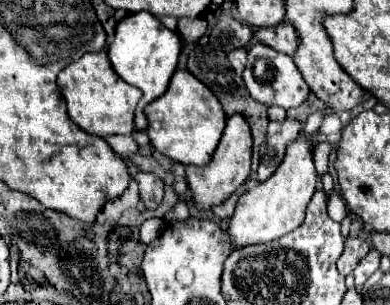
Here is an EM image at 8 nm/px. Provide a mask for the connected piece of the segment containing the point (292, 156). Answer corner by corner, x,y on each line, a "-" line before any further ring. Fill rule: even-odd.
301,134
297,140
293,140
287,150
281,166
275,170
275,174
253,186
249,192
245,192
235,208
235,214
231,216
227,236
233,244
233,248
243,248
259,242
271,242
275,238
281,238
283,234
295,230
305,220
305,208
315,192
317,186
317,172
313,164
313,140
305,134

